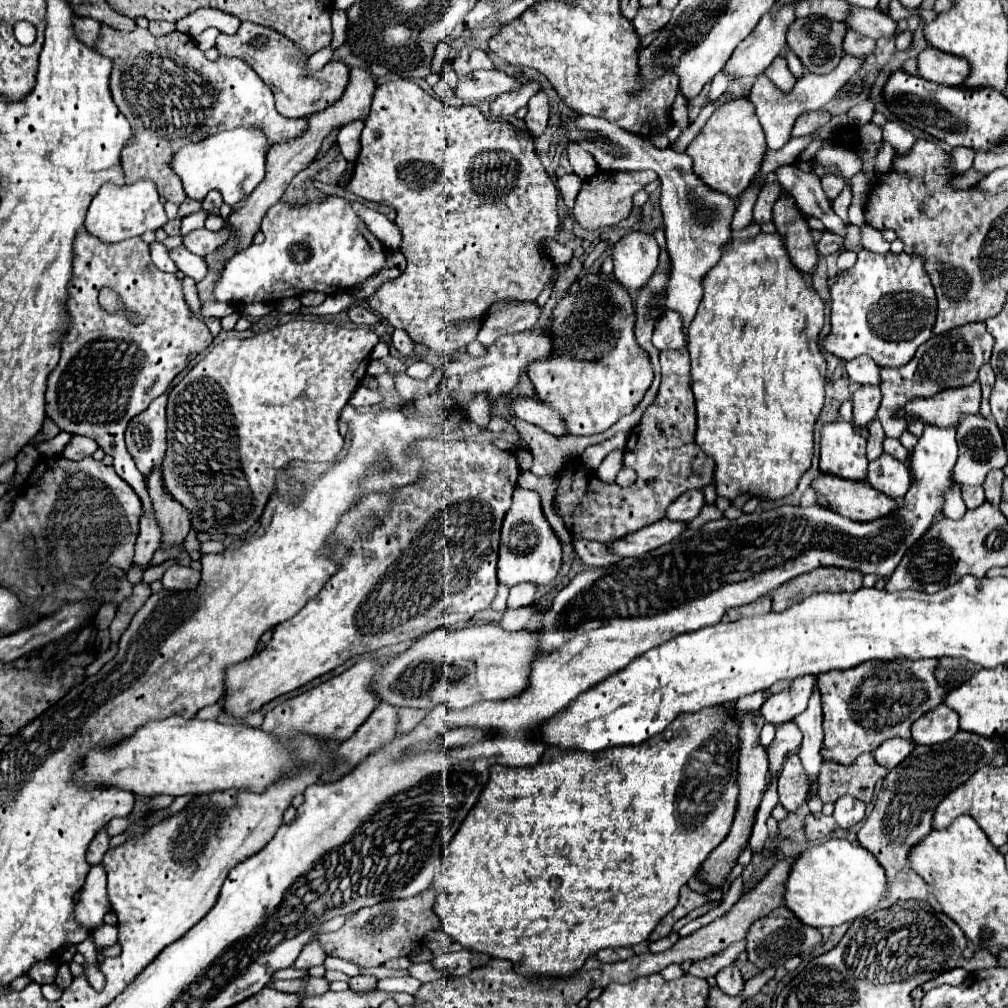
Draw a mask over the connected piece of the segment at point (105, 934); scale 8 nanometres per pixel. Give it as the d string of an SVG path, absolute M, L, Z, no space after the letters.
M102 923L100 927L96 927L90 933L90 937L92 937L96 949L104 949L104 947L110 947L118 941L118 929L116 929L116 925L104 925Z

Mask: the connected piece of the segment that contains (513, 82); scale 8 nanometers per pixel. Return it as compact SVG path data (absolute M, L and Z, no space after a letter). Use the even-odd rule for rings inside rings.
M476 71L470 77L458 79L456 97L470 101L470 99L486 99L486 97L498 97L502 93L512 93L520 89L520 81L516 77L510 77L502 71Z

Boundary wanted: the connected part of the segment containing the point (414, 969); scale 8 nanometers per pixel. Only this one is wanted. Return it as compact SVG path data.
M418 963L418 965L412 965L408 971L410 971L410 975L412 975L412 977L420 979L422 983L438 981L438 979L446 977L446 973L444 973L444 971L440 971L440 969L436 969L436 967L434 967L434 963Z

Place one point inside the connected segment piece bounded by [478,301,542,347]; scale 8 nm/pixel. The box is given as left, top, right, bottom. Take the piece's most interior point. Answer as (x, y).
(509, 317)

